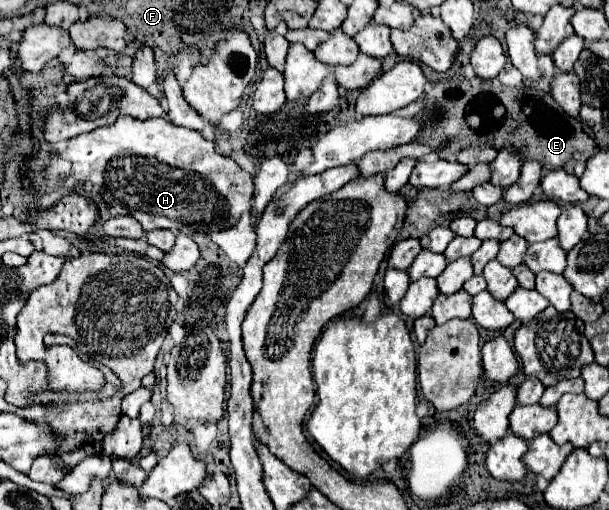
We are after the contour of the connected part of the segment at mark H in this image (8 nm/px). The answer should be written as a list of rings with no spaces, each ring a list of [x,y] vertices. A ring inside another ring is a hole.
[[[117,116],[117,120],[109,126],[95,128],[87,134],[79,134],[69,140],[63,152],[55,152],[57,156],[71,162],[69,176],[75,178],[77,184],[91,182],[101,184],[105,188],[105,202],[121,204],[121,208],[129,210],[145,230],[153,228],[169,228],[169,230],[191,230],[191,232],[211,232],[233,226],[243,212],[251,210],[253,198],[253,178],[241,166],[237,166],[231,158],[215,152],[215,144],[205,140],[199,132],[175,126],[165,118],[151,120],[133,120],[131,116]]]

